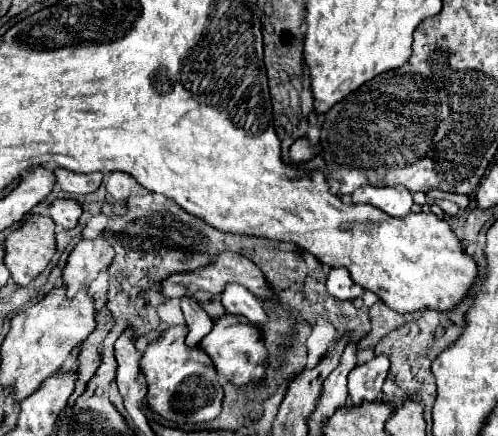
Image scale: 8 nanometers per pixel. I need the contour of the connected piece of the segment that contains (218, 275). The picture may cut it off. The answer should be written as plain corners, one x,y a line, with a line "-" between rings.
221,252
217,256
217,260
209,262
205,268
197,270
197,272
175,272
171,274
169,278
165,278
159,288
161,288
161,294
165,298
181,298
181,296
191,296
195,298
197,302
207,302
211,300
213,296
219,296
223,292
223,286
227,282
237,282
237,284
243,284
245,288
249,288
255,296
267,296
267,282
265,282
265,276
261,274
261,270
245,256
237,254
237,252

